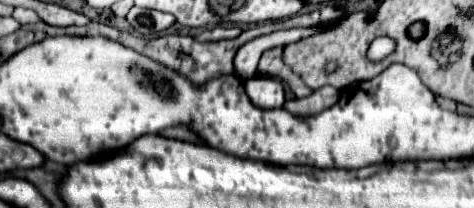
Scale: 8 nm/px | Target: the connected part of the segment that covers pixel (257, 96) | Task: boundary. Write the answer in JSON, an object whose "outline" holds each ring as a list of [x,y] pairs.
{"outline":[[[250,78],[246,82],[246,94],[262,110],[282,108],[284,104],[284,86],[276,78]]]}

